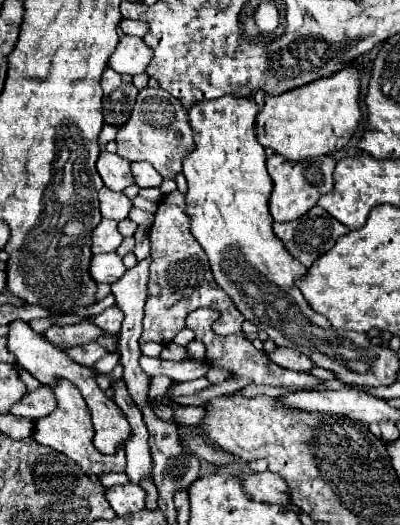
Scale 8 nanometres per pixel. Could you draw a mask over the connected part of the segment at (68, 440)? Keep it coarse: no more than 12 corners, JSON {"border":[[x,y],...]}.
{"border":[[57,380],[57,408],[33,440],[75,460],[87,476],[125,470],[125,446],[99,454],[87,404]]}

